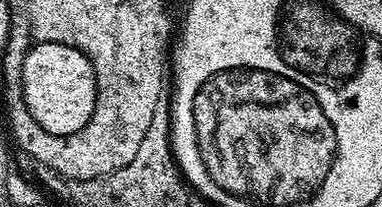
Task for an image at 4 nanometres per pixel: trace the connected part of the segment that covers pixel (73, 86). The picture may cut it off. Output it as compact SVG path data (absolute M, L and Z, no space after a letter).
M39 41L30 48L27 59L23 61L19 97L20 93L25 100L24 112L35 115L35 123L39 123L43 131L51 131L51 135L71 135L87 127L95 111L95 71L83 51L63 43Z

